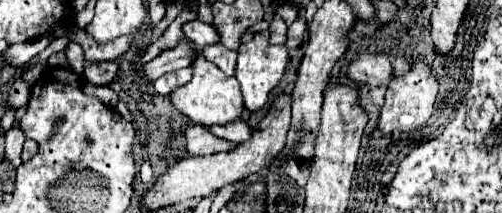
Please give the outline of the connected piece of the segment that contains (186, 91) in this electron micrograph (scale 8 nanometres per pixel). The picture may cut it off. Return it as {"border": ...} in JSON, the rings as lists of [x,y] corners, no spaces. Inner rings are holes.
{"border":[[[196,50],[196,58],[190,68],[192,68],[190,82],[170,92],[172,106],[184,116],[188,116],[194,124],[202,124],[202,126],[224,124],[224,122],[232,122],[240,118],[244,104],[242,104],[242,94],[240,94],[240,86],[236,78],[228,78],[224,76],[222,70],[216,70],[216,66],[212,66],[212,62],[204,58],[202,50]]]}

